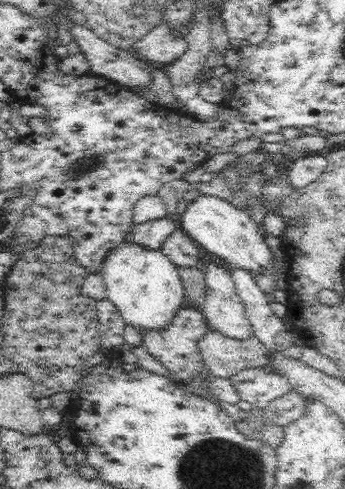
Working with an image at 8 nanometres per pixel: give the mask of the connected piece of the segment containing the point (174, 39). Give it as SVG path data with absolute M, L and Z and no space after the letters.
M160 22L152 31L148 31L141 41L135 43L133 50L136 57L142 60L172 64L174 60L179 59L187 51L187 40L180 34L176 34L170 24Z

